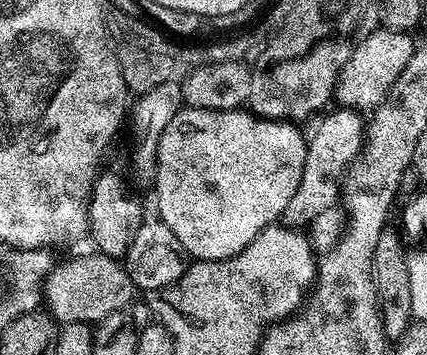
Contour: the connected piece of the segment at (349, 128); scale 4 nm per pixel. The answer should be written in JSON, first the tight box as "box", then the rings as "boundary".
{"box":[282,109,365,229],"boundary":[[[355,109],[335,110],[329,110],[323,116],[325,119],[317,125],[316,132],[310,135],[308,139],[306,165],[302,169],[302,181],[298,181],[298,189],[294,193],[294,197],[290,197],[290,205],[285,209],[282,216],[283,222],[287,226],[297,229],[303,228],[311,223],[318,213],[337,206],[342,195],[342,180],[347,176],[352,162],[364,150],[365,116]]]}

